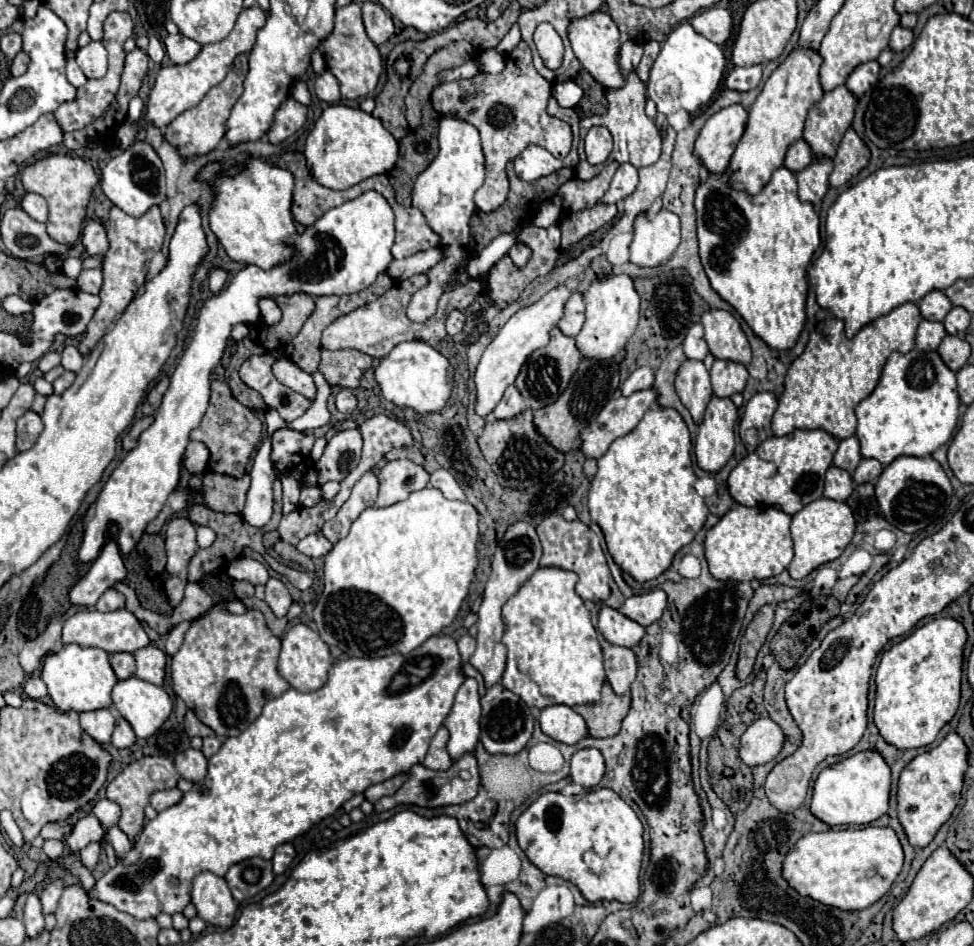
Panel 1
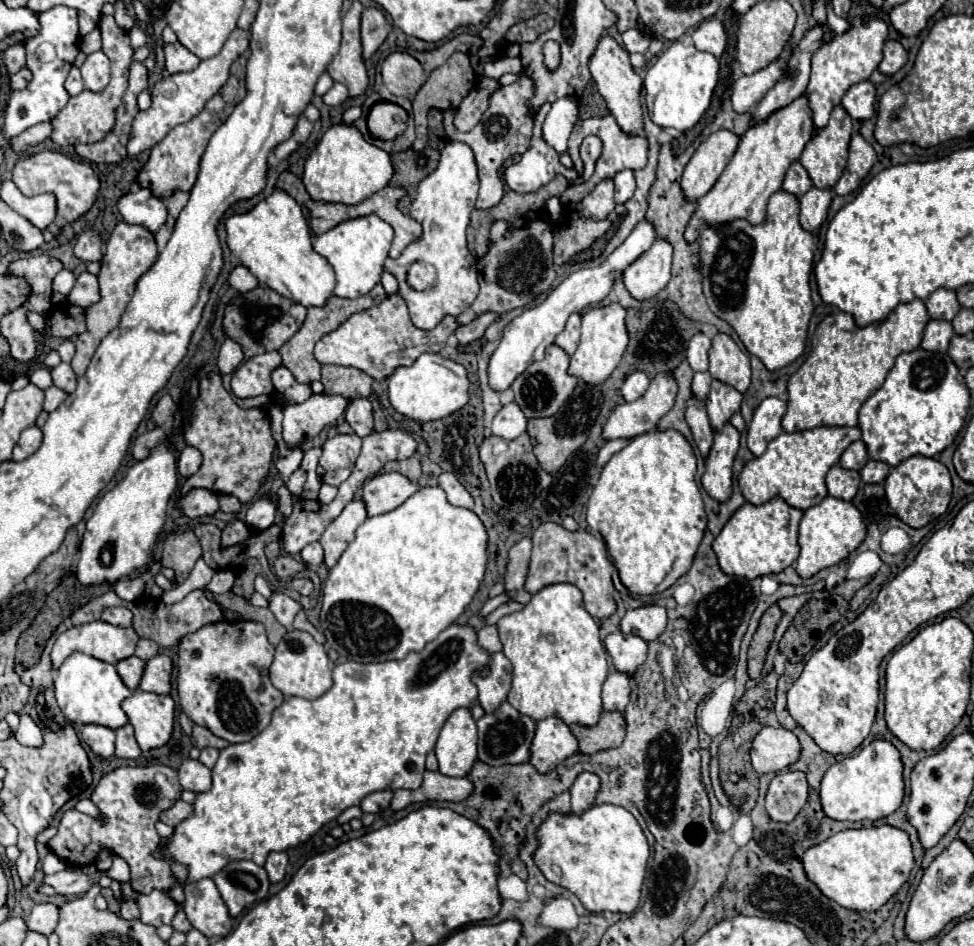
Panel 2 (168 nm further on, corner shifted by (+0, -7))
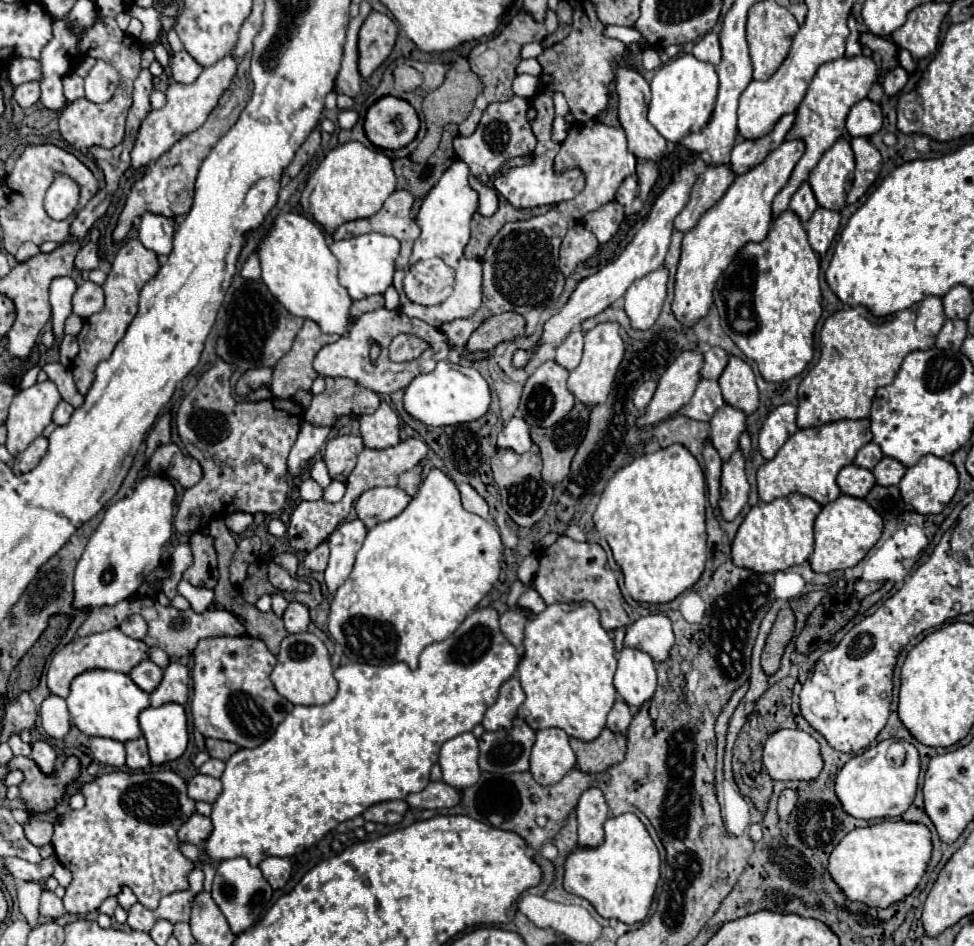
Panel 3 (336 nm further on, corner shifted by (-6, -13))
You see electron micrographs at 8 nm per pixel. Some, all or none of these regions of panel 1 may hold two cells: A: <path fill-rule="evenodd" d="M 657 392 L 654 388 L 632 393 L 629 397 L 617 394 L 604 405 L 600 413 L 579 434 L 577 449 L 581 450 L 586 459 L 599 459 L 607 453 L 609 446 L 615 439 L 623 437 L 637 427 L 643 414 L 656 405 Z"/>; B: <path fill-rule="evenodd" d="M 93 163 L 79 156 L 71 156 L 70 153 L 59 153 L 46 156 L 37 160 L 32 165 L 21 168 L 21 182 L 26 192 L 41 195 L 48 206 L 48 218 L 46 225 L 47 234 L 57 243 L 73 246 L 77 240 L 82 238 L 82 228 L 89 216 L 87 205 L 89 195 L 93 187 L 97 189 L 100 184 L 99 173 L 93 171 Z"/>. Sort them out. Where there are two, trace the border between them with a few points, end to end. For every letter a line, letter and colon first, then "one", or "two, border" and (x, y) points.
A: one
B: one

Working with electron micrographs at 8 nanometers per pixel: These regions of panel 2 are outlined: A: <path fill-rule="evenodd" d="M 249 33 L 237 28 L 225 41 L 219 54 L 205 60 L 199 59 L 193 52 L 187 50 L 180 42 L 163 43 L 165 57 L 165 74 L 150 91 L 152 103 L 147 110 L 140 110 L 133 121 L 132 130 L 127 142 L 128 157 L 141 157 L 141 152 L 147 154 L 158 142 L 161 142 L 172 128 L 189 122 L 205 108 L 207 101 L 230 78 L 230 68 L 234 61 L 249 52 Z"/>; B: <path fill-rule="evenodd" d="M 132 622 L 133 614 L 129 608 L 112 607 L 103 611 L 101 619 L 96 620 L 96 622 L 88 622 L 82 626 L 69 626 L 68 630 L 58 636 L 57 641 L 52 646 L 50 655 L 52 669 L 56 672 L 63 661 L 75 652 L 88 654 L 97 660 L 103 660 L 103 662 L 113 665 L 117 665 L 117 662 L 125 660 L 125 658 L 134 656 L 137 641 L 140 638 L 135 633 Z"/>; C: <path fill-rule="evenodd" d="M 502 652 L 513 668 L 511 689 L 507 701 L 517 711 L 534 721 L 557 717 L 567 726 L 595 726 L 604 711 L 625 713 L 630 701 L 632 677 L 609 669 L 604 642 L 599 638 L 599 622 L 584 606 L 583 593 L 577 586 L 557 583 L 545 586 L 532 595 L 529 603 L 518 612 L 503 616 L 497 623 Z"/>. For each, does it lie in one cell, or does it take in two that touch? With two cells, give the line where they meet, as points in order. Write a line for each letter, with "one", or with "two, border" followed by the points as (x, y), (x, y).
A: two, border (201, 60), (194, 69), (189, 71), (165, 74)
B: two, border (101, 619), (119, 627), (131, 627)
C: two, border (610, 670), (601, 687), (601, 706), (604, 710)

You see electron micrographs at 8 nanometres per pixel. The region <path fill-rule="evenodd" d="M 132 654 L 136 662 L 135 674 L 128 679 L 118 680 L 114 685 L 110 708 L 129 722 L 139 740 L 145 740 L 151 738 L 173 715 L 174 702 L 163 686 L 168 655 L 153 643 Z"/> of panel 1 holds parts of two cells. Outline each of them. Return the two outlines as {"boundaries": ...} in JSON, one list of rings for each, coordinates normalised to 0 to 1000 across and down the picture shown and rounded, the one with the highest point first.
{"boundaries":[[[[157,680],[136,691],[140,700],[138,715],[157,724],[167,725],[172,692]]],[[[140,715],[121,719],[115,729],[114,751],[132,763],[143,782],[155,780],[169,765],[172,758],[178,756],[178,746],[179,742],[168,725],[157,724]]]]}

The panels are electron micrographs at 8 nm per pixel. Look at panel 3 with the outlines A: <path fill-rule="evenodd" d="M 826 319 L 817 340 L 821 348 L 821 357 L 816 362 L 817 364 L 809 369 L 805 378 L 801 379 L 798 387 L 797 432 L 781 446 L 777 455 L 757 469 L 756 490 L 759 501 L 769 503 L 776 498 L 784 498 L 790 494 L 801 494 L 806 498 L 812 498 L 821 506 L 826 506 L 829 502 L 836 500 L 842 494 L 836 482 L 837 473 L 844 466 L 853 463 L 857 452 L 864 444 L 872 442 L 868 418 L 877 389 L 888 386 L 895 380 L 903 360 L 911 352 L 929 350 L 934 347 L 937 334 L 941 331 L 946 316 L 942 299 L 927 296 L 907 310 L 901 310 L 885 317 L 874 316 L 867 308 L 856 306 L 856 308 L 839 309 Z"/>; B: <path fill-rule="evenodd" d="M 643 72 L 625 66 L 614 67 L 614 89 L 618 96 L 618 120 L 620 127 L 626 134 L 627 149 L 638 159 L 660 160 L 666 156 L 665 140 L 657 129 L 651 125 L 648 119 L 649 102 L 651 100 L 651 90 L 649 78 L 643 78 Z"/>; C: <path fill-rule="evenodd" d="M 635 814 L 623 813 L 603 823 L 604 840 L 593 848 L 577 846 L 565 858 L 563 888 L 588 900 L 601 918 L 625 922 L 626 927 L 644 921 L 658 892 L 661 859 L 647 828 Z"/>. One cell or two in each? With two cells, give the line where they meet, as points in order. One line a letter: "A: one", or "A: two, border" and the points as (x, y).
A: two, border (867, 419), (840, 419), (830, 423), (798, 429)
B: one
C: one

